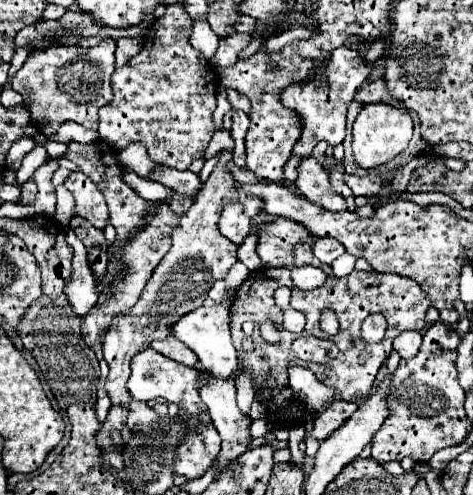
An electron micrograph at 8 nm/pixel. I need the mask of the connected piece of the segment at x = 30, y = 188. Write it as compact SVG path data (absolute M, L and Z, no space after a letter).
M27 181L27 183L21 187L21 191L23 191L23 195L21 195L21 201L19 201L19 203L29 205L29 203L35 201L35 197L37 197L37 186L34 181Z

